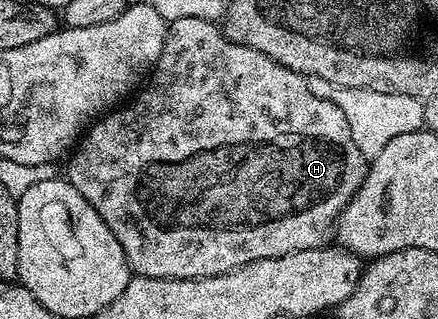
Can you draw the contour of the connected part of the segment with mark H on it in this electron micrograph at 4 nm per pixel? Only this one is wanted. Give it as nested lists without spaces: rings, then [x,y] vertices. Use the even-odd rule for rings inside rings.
[[[176,18],[169,21],[164,50],[160,50],[160,58],[154,63],[148,79],[137,89],[133,99],[98,117],[86,129],[69,160],[70,184],[90,203],[92,210],[104,218],[108,230],[112,230],[116,242],[120,242],[124,250],[131,273],[173,280],[219,276],[264,258],[280,258],[284,254],[323,247],[329,241],[326,240],[329,236],[331,239],[338,215],[356,194],[356,190],[360,190],[368,167],[368,157],[360,154],[360,146],[356,146],[348,118],[344,118],[344,110],[340,110],[340,106],[324,98],[316,98],[316,94],[308,90],[307,77],[280,66],[280,62],[272,62],[268,54],[260,54],[260,50],[252,50],[252,46],[240,46],[232,42],[215,21],[204,18]]]

